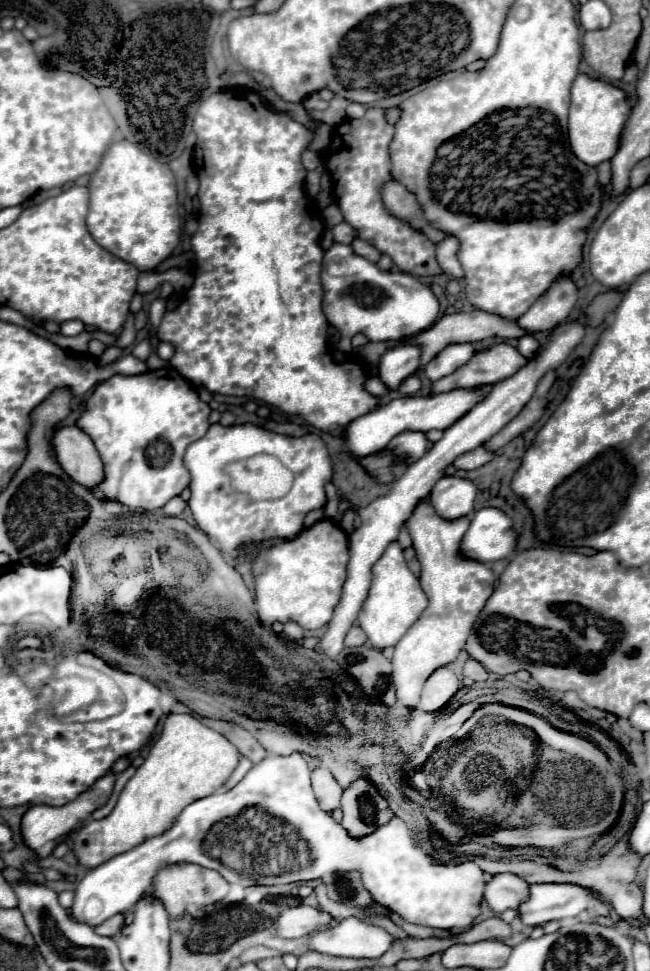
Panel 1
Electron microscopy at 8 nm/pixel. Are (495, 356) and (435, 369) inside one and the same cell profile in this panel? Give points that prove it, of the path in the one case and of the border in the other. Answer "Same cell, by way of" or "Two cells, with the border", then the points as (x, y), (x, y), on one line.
Two cells, with the border (431, 384), (442, 377), (446, 377), (446, 375), (450, 375), (450, 373), (454, 373), (456, 369), (462, 368), (462, 365), (468, 363), (476, 351)

